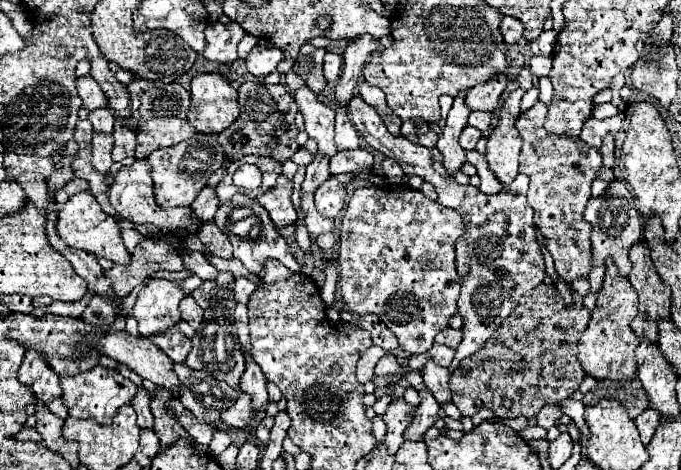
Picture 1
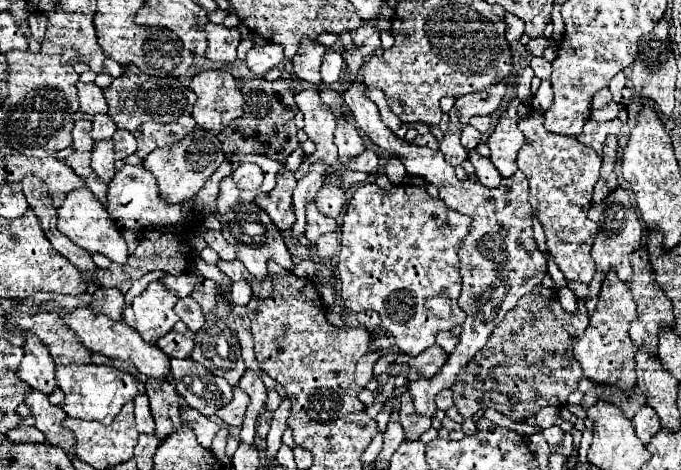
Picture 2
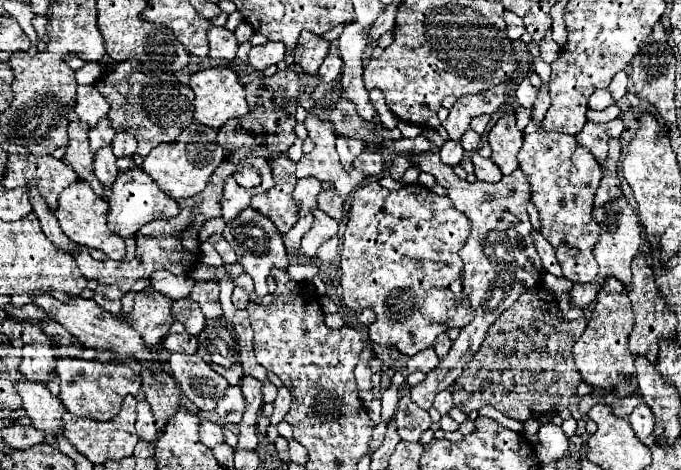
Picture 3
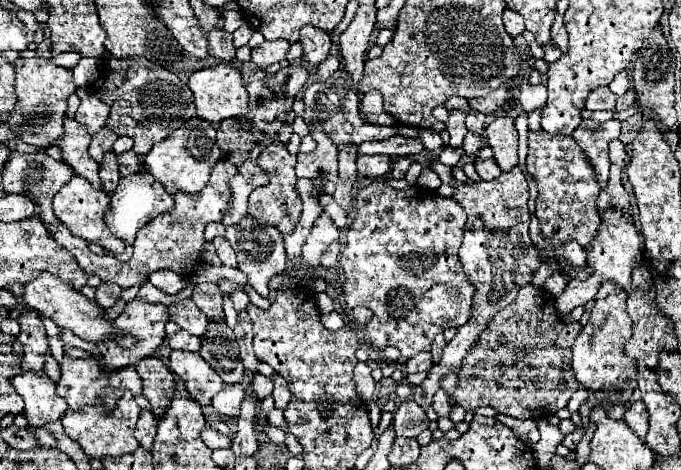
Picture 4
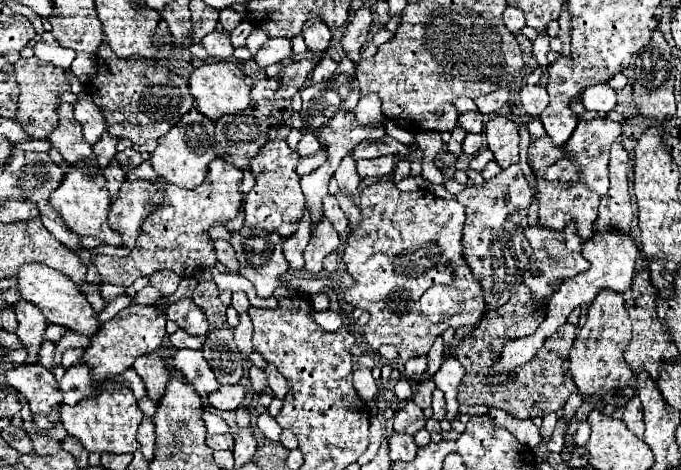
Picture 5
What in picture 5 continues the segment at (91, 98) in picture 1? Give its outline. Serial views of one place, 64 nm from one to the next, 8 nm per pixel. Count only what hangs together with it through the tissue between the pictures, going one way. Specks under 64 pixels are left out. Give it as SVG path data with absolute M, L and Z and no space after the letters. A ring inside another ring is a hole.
M84 92L80 94L78 104L74 106L74 118L82 124L82 128L84 128L84 138L86 138L86 142L90 142L90 144L94 144L94 142L100 138L100 134L106 130L106 120L104 120L104 116L102 116L100 106L96 106L96 104L90 100L90 96L84 94Z

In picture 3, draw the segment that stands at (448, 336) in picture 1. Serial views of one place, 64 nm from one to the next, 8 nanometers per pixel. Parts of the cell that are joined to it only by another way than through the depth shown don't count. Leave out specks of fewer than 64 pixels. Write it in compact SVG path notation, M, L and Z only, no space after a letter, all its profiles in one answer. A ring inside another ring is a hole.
M442 332L442 334L436 338L436 342L434 342L434 350L436 350L436 354L438 354L440 358L444 358L444 356L450 352L450 346L452 346L452 340L448 338L446 332Z

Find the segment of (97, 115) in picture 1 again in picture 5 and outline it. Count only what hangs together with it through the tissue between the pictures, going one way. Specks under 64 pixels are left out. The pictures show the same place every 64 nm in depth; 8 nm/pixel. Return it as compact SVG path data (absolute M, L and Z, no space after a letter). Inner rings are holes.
M104 132L102 138L92 146L92 152L94 152L94 158L98 162L100 168L104 168L116 154L116 144L118 144L118 138L114 138L112 134Z

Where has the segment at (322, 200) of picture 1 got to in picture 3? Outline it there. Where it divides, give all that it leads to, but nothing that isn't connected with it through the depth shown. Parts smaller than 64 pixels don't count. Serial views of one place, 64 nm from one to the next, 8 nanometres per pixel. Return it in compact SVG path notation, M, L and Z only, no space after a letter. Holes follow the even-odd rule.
M322 190L318 194L318 208L338 222L344 218L344 214L342 214L344 208L342 206L344 206L344 200L340 198L340 194L336 190Z

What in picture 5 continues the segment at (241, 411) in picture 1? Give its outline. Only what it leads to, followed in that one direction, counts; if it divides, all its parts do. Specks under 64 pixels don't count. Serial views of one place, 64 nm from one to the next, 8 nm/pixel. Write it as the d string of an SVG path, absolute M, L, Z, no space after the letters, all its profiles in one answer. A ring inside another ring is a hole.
M238 384L238 386L220 386L214 394L210 394L206 402L220 412L232 412L242 404L242 400L244 400L244 388Z

